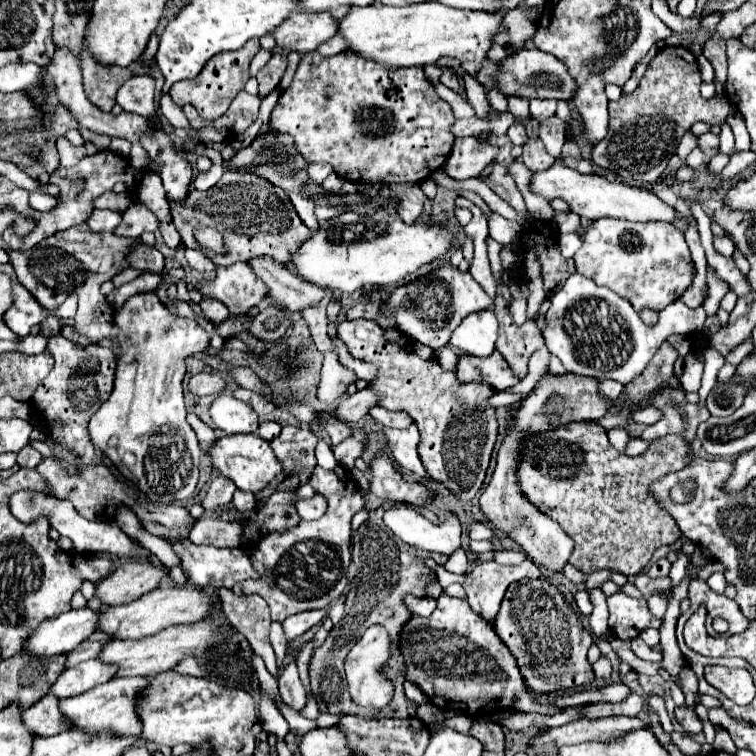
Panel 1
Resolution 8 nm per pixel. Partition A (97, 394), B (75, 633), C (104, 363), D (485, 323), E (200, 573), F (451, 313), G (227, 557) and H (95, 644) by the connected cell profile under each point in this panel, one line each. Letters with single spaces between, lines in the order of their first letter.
A C
B
D
E G
F
H

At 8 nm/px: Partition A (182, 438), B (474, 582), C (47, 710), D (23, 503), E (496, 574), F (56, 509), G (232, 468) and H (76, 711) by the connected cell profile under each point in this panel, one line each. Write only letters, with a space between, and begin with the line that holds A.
A
B E
C
D F
G
H

